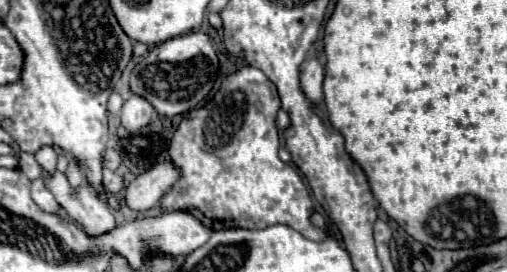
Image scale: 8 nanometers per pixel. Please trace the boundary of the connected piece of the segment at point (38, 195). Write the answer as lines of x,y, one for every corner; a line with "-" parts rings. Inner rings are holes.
36,179
36,181
32,181
32,189
30,189
30,193
32,193
32,199
34,199
34,203
42,209
42,211
46,211
46,213
58,213
58,209
60,209
60,205
56,203
56,199
54,199
54,195
44,187
44,183
42,183
42,179

